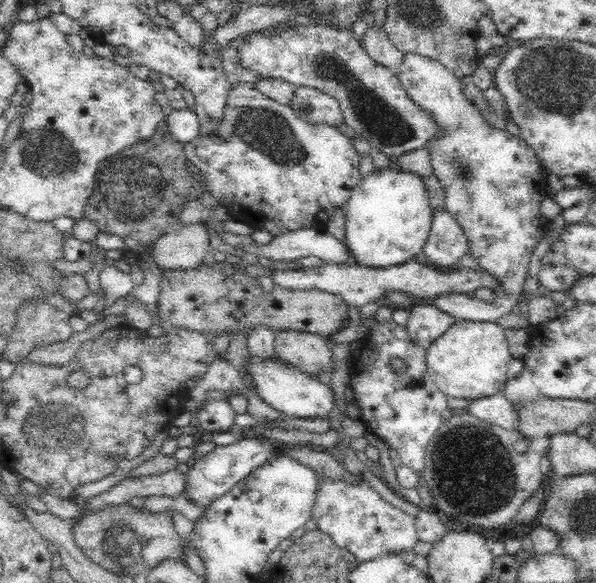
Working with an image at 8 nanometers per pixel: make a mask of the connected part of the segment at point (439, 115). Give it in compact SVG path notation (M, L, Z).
M404 53L404 62L400 64L396 75L408 91L408 97L439 124L437 136L426 142L424 147L430 151L432 174L444 189L444 208L462 227L464 236L470 243L468 253L476 259L482 270L492 274L503 284L504 294L518 294L522 291L528 274L532 251L551 224L539 209L540 201L551 196L544 181L545 166L524 139L488 125L477 106L465 97L459 77L438 60Z

